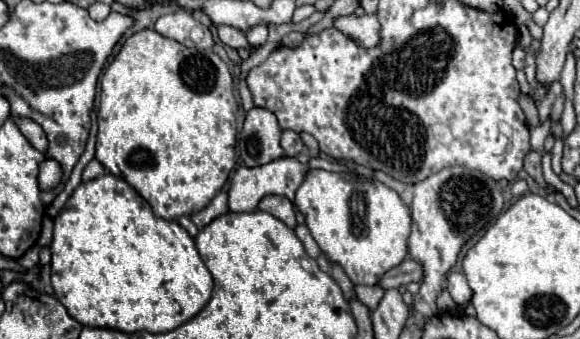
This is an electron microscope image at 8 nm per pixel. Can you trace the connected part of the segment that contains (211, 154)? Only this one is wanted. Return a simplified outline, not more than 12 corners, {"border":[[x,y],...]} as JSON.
{"border":[[153,29],[105,69],[95,159],[161,219],[235,159],[225,61]]}

